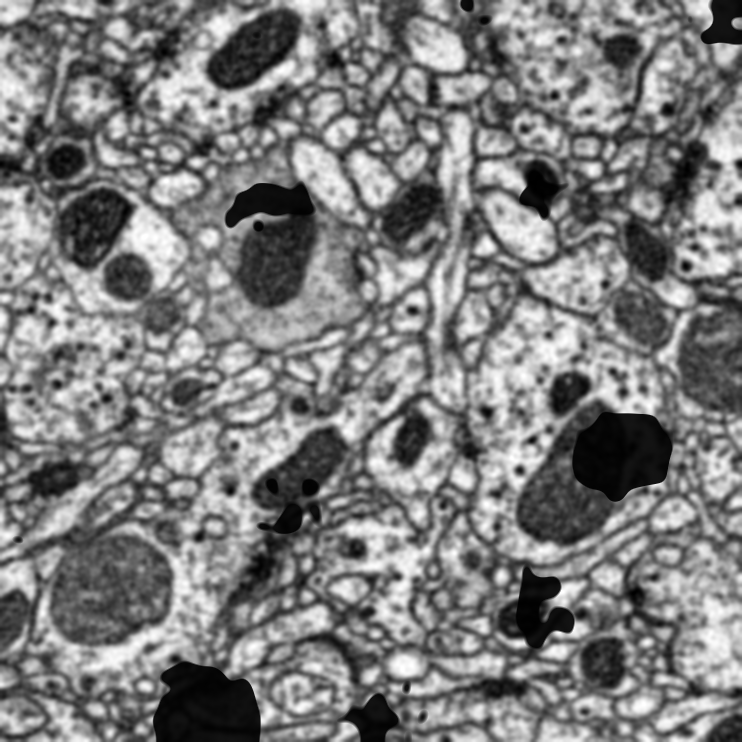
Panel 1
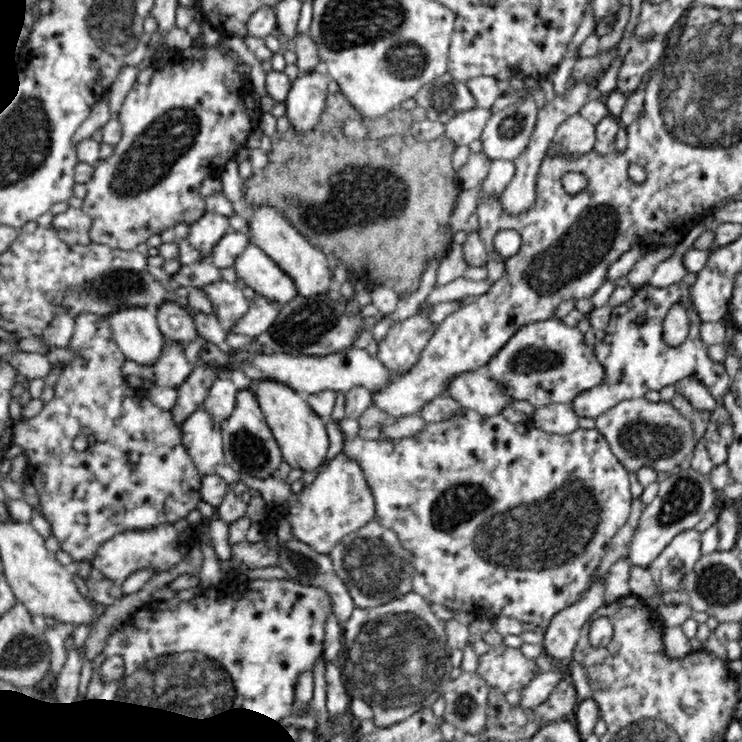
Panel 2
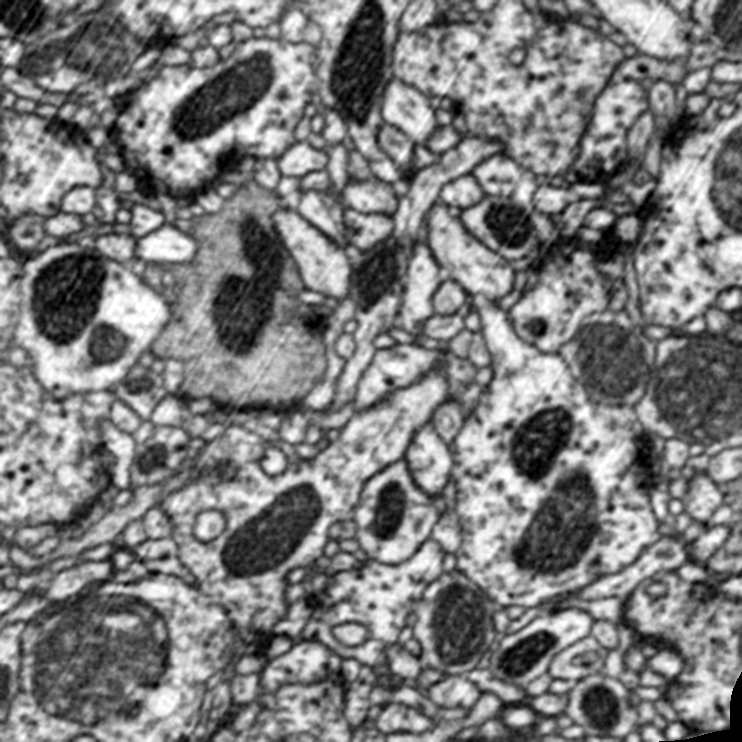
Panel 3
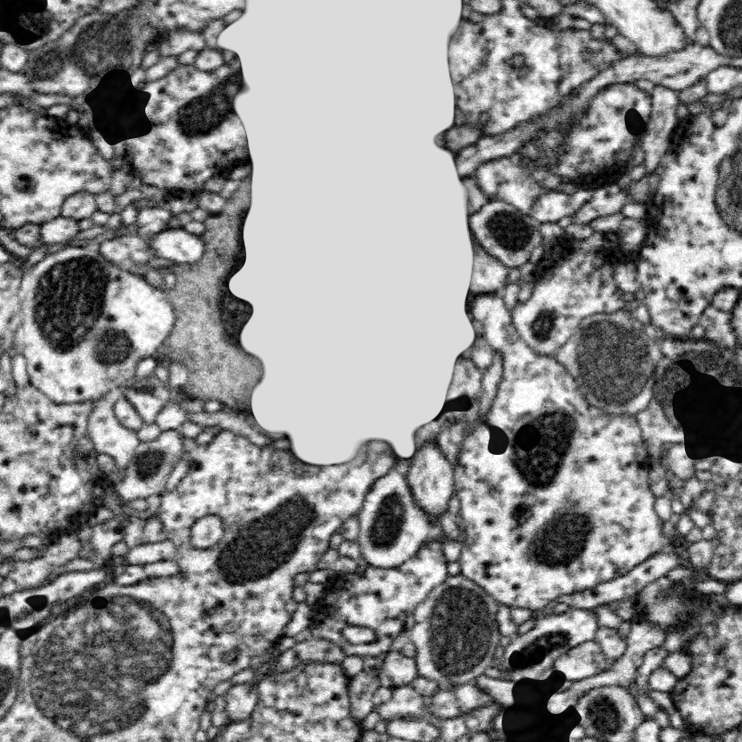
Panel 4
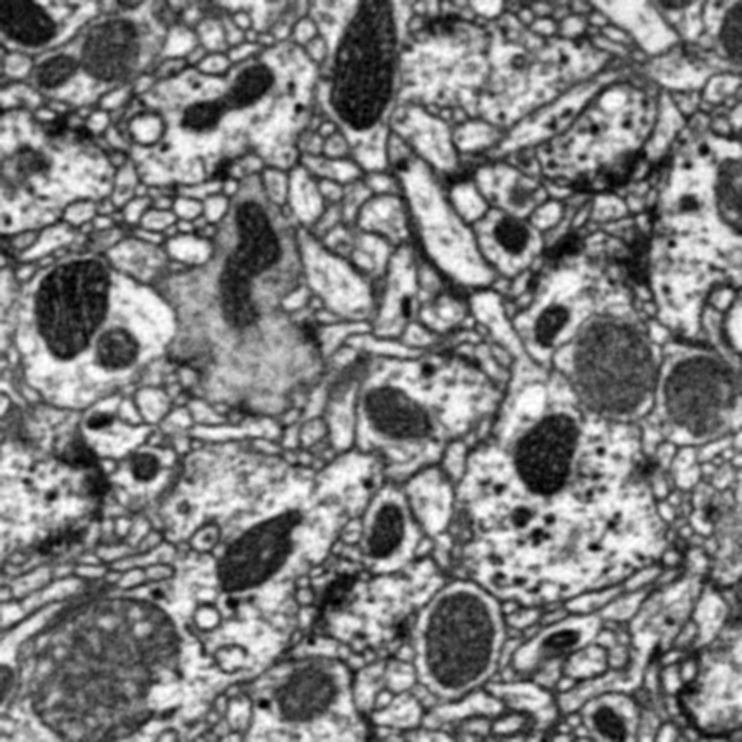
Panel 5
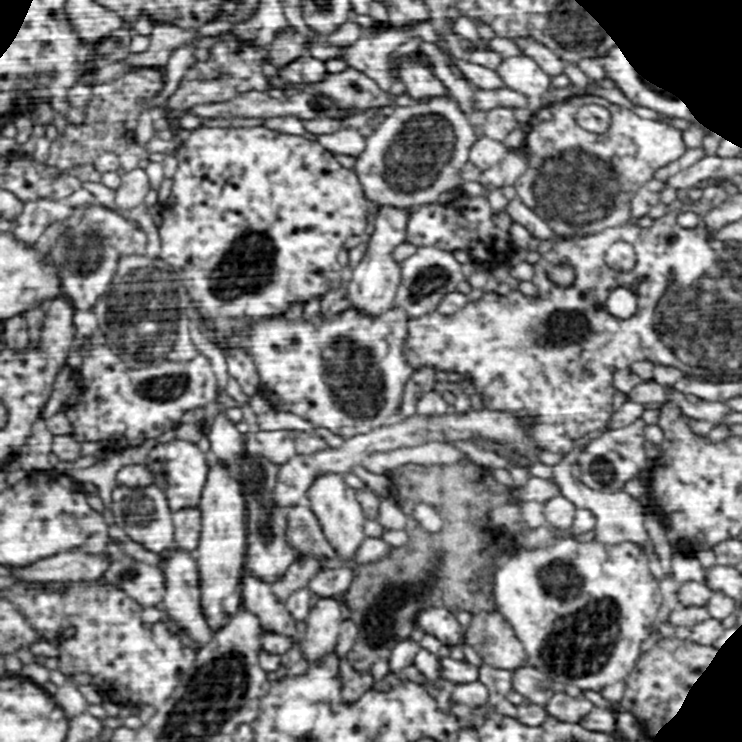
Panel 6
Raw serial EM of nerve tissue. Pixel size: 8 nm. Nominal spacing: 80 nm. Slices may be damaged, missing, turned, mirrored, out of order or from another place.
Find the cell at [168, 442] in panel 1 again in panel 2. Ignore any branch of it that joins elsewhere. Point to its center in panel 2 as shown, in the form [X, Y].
[577, 137]

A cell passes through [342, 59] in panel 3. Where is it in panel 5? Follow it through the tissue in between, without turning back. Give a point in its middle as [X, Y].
[364, 18]

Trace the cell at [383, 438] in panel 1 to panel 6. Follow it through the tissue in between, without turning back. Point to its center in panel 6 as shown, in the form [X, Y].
[428, 274]

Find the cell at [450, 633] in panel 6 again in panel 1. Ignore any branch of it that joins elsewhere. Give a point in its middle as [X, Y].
[168, 190]

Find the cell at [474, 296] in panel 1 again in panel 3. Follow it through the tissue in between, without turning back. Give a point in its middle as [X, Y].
[129, 663]

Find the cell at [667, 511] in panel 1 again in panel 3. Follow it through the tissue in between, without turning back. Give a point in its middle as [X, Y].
[668, 554]

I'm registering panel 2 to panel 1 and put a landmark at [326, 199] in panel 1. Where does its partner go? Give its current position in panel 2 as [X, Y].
[296, 239]

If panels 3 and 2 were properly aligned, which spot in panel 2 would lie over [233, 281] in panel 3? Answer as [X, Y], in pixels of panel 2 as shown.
[334, 184]

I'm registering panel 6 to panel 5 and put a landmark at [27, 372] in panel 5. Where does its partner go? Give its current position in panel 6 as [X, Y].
[652, 609]

